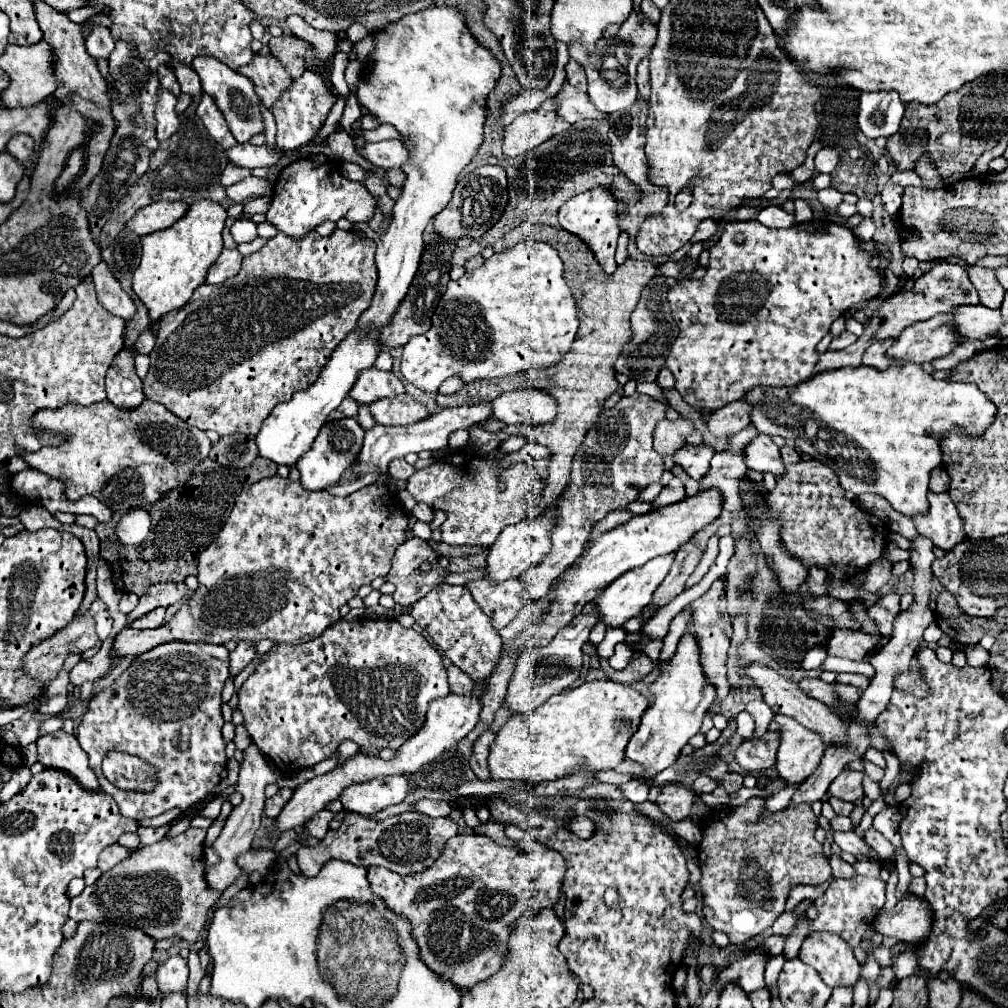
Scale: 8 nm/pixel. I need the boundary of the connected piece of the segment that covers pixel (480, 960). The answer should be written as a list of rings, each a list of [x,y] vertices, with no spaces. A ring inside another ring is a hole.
[[[457,834],[447,842],[443,856],[439,856],[429,870],[415,876],[401,876],[387,868],[369,868],[367,880],[371,884],[371,892],[383,900],[389,910],[411,922],[411,936],[419,946],[419,956],[425,966],[463,990],[487,980],[487,976],[503,966],[503,958],[507,956],[507,936],[511,932],[511,924],[515,924],[519,916],[531,916],[555,906],[563,886],[563,868],[565,860],[557,852],[551,852],[551,848],[543,848],[543,844],[531,840],[531,836],[523,838],[513,848],[503,848],[489,836]],[[445,880],[455,880],[455,886],[443,886]]]

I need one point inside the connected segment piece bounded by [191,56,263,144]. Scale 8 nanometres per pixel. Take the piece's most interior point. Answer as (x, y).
(234, 94)

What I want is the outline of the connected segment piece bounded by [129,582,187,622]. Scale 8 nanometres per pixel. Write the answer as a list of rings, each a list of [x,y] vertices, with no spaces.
[[[157,582],[157,584],[151,584],[147,588],[147,592],[139,598],[139,606],[129,614],[129,620],[133,622],[135,618],[163,606],[171,606],[179,600],[183,600],[187,596],[187,586],[183,582]]]

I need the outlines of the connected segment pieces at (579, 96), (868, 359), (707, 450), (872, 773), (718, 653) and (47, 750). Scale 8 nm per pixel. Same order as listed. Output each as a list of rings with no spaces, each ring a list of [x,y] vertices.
[[[569,82],[563,84],[563,90],[555,96],[555,100],[559,100],[559,116],[563,120],[567,120],[569,124],[575,124],[583,118],[607,118],[609,114],[597,110],[597,106],[589,100],[587,92],[577,90],[575,86],[571,86]]]
[[[881,340],[881,342],[875,342],[871,348],[867,348],[863,354],[863,366],[871,366],[877,370],[885,370],[887,366],[891,366],[891,360],[885,358],[885,352],[889,346],[891,346],[891,340]]]
[[[699,444],[699,446],[683,446],[679,452],[673,454],[675,464],[685,468],[685,472],[693,480],[701,480],[709,472],[709,462],[715,454],[715,448],[709,444]]]
[[[863,758],[863,772],[871,778],[871,780],[875,780],[875,782],[879,782],[881,778],[883,778],[883,768],[879,768],[879,766],[875,766],[873,762],[869,762],[869,760],[865,760]]]
[[[723,578],[715,580],[711,588],[691,604],[693,610],[693,626],[699,642],[699,656],[701,656],[701,666],[703,674],[707,678],[707,684],[711,684],[717,692],[715,702],[723,702],[727,694],[731,692],[731,686],[727,682],[727,656],[729,656],[729,644],[733,636],[733,626],[731,626],[731,616],[727,614],[727,600],[725,600],[725,584]]]
[[[57,730],[53,734],[39,738],[37,750],[39,750],[39,762],[45,768],[57,768],[57,770],[71,774],[89,792],[99,790],[97,776],[89,768],[87,756],[81,750],[75,736],[65,734],[63,730]]]

